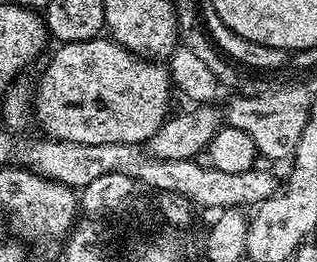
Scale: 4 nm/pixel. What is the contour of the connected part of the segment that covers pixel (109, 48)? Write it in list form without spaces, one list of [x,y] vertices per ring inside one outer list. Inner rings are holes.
[[[100,36],[93,40],[85,40],[84,42],[65,42],[58,47],[59,51],[52,56],[47,62],[47,67],[43,70],[43,75],[39,78],[39,86],[34,87],[34,105],[33,118],[39,121],[39,126],[44,135],[48,138],[54,138],[56,142],[72,142],[73,144],[136,144],[146,143],[147,139],[152,138],[157,132],[157,128],[161,128],[163,121],[169,117],[169,109],[167,105],[171,102],[171,92],[173,94],[173,85],[171,81],[171,73],[168,67],[162,61],[152,60],[150,58],[141,58],[138,54],[131,54],[115,42],[110,37]]]

